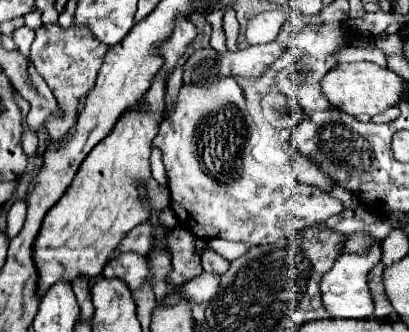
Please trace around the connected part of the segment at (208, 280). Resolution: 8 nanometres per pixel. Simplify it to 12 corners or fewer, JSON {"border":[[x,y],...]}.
{"border":[[203,272],[183,284],[183,298],[209,302],[219,276]]}

